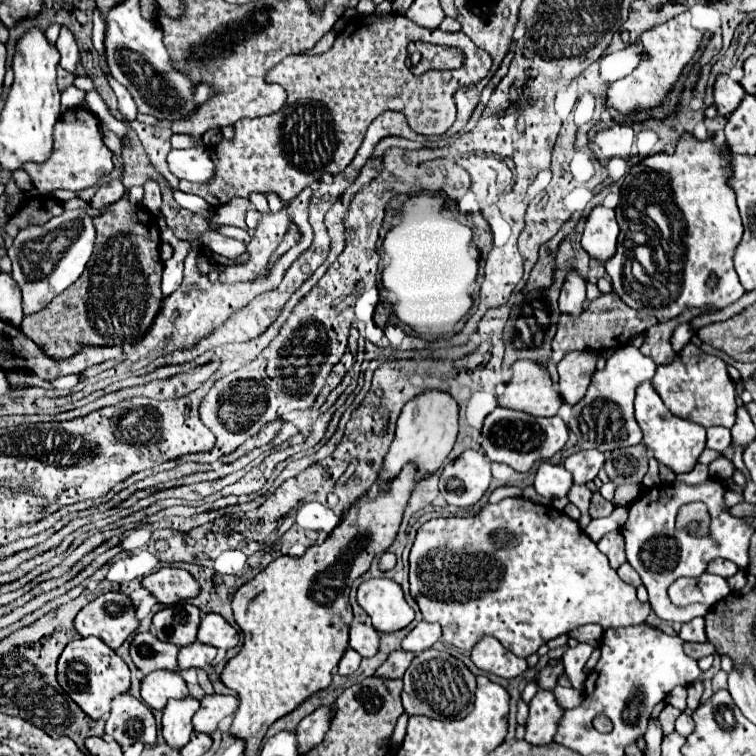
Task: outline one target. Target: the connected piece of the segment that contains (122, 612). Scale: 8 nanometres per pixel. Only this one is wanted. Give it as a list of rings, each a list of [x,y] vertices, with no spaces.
[[[104,593],[88,603],[74,619],[82,637],[98,637],[110,649],[118,649],[124,639],[138,629],[132,601],[122,593]]]

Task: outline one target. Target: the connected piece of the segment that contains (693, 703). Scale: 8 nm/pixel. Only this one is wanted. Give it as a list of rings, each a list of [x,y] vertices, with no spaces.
[[[694,681],[688,687],[688,707],[696,709],[700,705],[700,697],[702,697],[702,681]]]

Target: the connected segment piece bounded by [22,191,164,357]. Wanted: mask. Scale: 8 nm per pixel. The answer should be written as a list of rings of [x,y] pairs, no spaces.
[[[128,191],[126,195],[114,203],[114,207],[108,213],[102,213],[94,217],[94,229],[96,229],[96,245],[94,253],[88,261],[88,269],[80,275],[78,283],[70,285],[66,291],[56,295],[44,309],[32,315],[24,315],[22,329],[28,337],[32,337],[40,347],[48,349],[52,357],[68,357],[72,351],[80,349],[80,345],[124,345],[134,343],[138,337],[142,337],[154,317],[160,311],[162,303],[162,263],[158,255],[160,247],[160,229],[154,221],[154,217],[144,211],[142,207],[128,205]]]

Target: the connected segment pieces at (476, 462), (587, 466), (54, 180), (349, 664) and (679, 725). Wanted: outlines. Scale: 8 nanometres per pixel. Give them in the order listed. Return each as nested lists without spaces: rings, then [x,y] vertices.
[[[464,451],[442,469],[438,487],[448,505],[466,509],[482,499],[490,479],[490,461],[486,455],[478,451]]]
[[[576,451],[562,465],[572,473],[574,483],[588,483],[598,475],[604,461],[606,457],[600,451]]]
[[[74,107],[64,111],[54,125],[54,147],[50,157],[44,163],[24,163],[22,169],[30,175],[34,189],[46,195],[54,189],[88,189],[96,185],[104,175],[108,175],[114,169],[114,163],[112,151],[104,143],[100,121],[96,119],[96,115],[84,107]]]
[[[348,649],[346,653],[344,653],[344,657],[340,659],[340,665],[338,665],[338,673],[340,675],[352,675],[356,669],[358,669],[358,665],[360,665],[360,653],[356,653],[354,649]]]
[[[682,713],[682,715],[676,719],[676,731],[678,731],[682,737],[688,737],[688,735],[692,733],[692,729],[694,729],[692,717],[686,715],[686,713]]]

